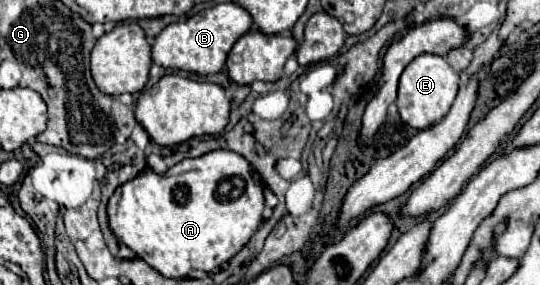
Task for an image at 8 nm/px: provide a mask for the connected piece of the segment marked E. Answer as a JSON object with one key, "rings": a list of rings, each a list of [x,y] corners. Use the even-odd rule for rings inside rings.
{"rings":[[[421,54],[403,70],[399,80],[397,106],[401,120],[417,130],[429,128],[445,118],[445,114],[451,110],[457,98],[457,92],[459,92],[459,74],[445,62],[445,58],[437,54]]]}

